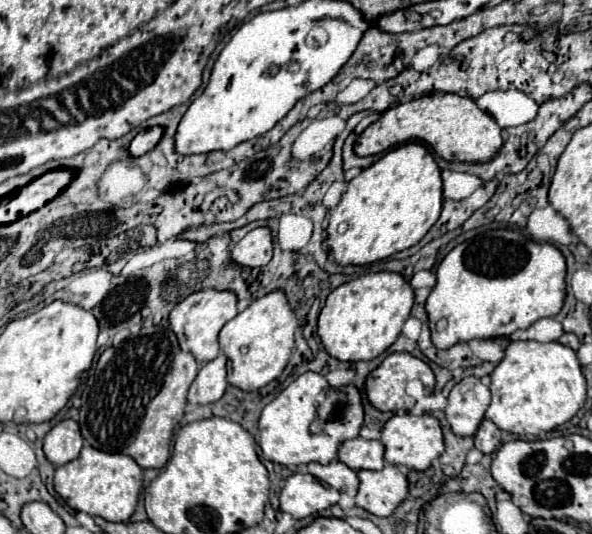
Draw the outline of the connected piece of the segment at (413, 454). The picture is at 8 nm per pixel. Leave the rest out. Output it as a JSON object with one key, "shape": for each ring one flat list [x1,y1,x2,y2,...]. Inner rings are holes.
{"shape":[[393,415,381,431,381,443,385,445,385,461,393,463,393,465,403,465,409,469,417,469,423,471,427,469,433,459,437,459,443,451,445,451,445,443,443,443,443,431,439,425,439,419,431,417,431,415]]}

